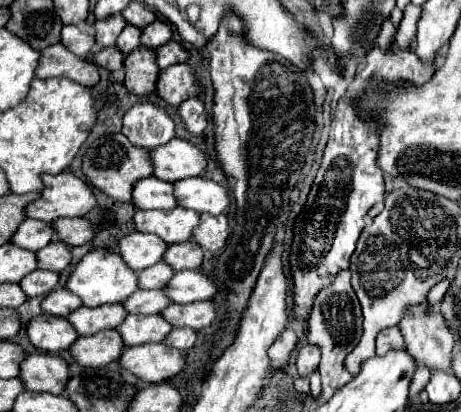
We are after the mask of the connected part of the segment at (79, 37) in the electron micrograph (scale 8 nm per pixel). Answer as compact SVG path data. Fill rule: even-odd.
M63 26L61 44L65 48L69 48L73 54L77 54L81 58L87 58L87 54L91 52L91 48L95 44L95 36L89 34L89 32L83 32L77 26Z

